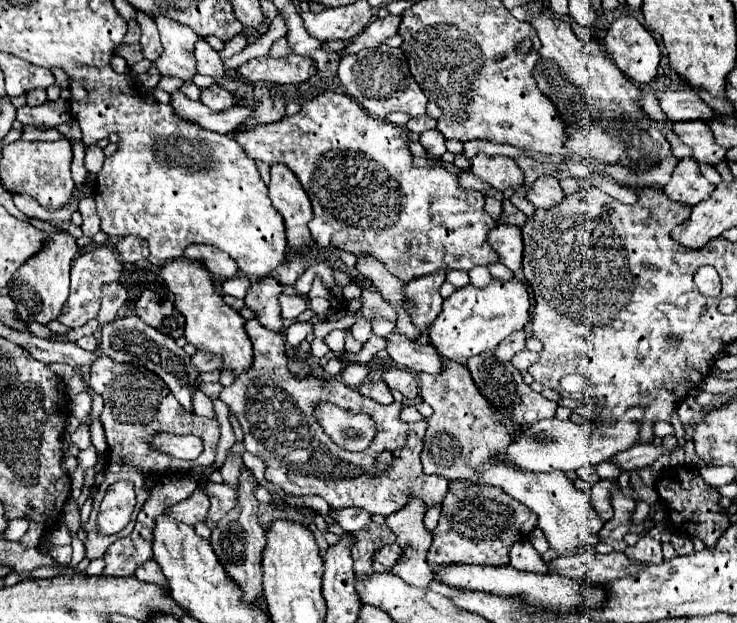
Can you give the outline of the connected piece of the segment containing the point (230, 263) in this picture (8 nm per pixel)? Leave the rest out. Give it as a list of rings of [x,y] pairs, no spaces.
[[[191,244],[187,250],[185,250],[185,256],[187,258],[197,258],[197,260],[203,260],[205,268],[213,274],[213,276],[219,276],[219,278],[231,278],[237,274],[237,264],[235,260],[231,260],[231,256],[227,256],[223,250],[219,248],[211,248],[211,246],[205,246],[205,244]]]

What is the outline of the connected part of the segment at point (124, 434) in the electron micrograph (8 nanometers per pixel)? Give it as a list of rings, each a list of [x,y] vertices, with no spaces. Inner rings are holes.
[[[99,356],[93,364],[91,364],[91,380],[89,380],[89,386],[103,396],[105,400],[105,408],[103,408],[103,414],[101,414],[101,420],[103,420],[103,428],[105,428],[105,436],[107,436],[107,444],[109,444],[109,450],[107,450],[107,456],[109,456],[109,462],[107,462],[107,478],[105,482],[99,486],[99,492],[95,496],[95,504],[93,504],[93,512],[89,516],[89,520],[81,526],[85,532],[87,532],[87,540],[85,540],[85,554],[89,560],[93,558],[103,558],[107,548],[115,542],[115,536],[101,536],[97,532],[97,526],[95,526],[95,516],[97,516],[97,508],[105,496],[105,490],[117,482],[117,480],[129,480],[133,482],[135,486],[135,494],[137,494],[137,506],[135,506],[135,514],[133,514],[133,520],[127,524],[127,528],[123,528],[117,536],[127,536],[133,532],[135,528],[135,516],[137,512],[141,510],[143,502],[149,498],[149,490],[145,488],[145,478],[149,474],[165,474],[167,470],[173,470],[173,472],[189,472],[193,466],[211,466],[215,464],[215,454],[217,454],[217,444],[219,444],[219,422],[217,420],[211,420],[211,418],[201,418],[197,414],[189,414],[183,410],[183,406],[175,400],[175,396],[171,394],[171,390],[167,388],[167,384],[153,372],[149,372],[147,368],[143,366],[137,366],[137,364],[119,364],[115,360],[111,360],[109,356]],[[159,432],[167,432],[167,434],[195,434],[199,436],[203,442],[205,442],[205,452],[195,460],[195,462],[185,462],[185,460],[177,460],[177,458],[171,458],[167,454],[163,454],[161,450],[157,450],[153,444],[151,444],[151,438]]]

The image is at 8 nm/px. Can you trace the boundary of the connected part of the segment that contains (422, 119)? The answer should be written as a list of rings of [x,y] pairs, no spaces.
[[[427,114],[411,118],[409,124],[407,124],[407,128],[413,130],[413,132],[417,132],[417,134],[421,134],[421,132],[425,132],[425,130],[431,130],[431,128],[435,128],[435,126],[437,126],[437,120],[431,118],[431,116],[427,116]]]

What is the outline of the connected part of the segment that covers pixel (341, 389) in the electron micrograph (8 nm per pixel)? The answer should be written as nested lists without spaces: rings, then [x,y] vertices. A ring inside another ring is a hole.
[[[255,318],[247,320],[245,332],[253,342],[253,364],[233,382],[233,386],[223,388],[219,400],[223,400],[241,422],[247,450],[265,462],[265,480],[281,486],[293,496],[321,496],[331,508],[357,506],[369,514],[383,516],[401,510],[409,496],[419,496],[427,506],[443,502],[449,482],[443,476],[425,476],[419,460],[427,428],[425,422],[403,422],[399,418],[403,408],[401,402],[383,406],[353,392],[339,378],[327,380],[311,376],[307,380],[297,380],[287,370],[285,338],[281,334],[267,332]],[[317,402],[331,402],[349,412],[371,416],[377,428],[373,442],[361,452],[339,448],[323,432],[313,414]],[[385,450],[391,450],[395,460],[387,472],[377,474],[375,464]]]

